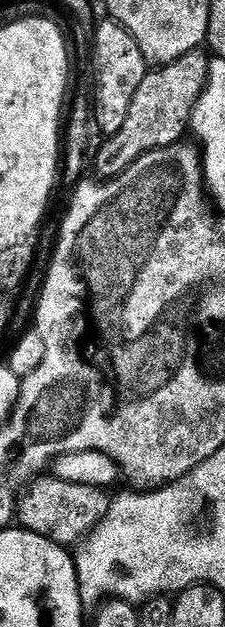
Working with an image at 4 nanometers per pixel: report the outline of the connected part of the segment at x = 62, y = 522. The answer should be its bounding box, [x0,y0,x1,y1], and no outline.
[19,474,110,546]

